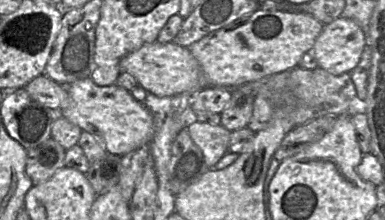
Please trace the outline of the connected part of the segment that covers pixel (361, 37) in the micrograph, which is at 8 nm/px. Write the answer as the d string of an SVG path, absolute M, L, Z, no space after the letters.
M339 17L323 26L320 35L309 52L315 57L319 68L331 74L339 75L348 73L356 67L365 45L366 34L362 28L352 19Z

